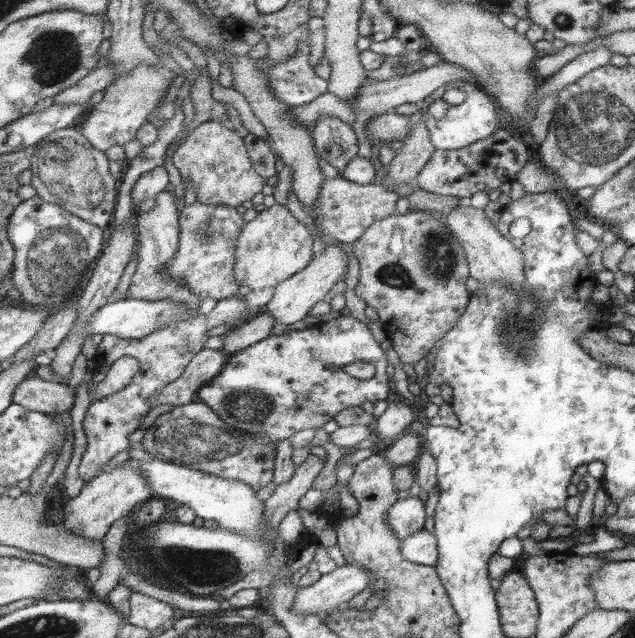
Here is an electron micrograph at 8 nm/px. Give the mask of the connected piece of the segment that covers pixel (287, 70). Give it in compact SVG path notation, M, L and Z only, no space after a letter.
M309 39L300 42L296 55L285 61L272 63L267 59L256 60L272 92L278 100L291 107L307 104L328 91L328 81L315 74L308 57L311 51Z

